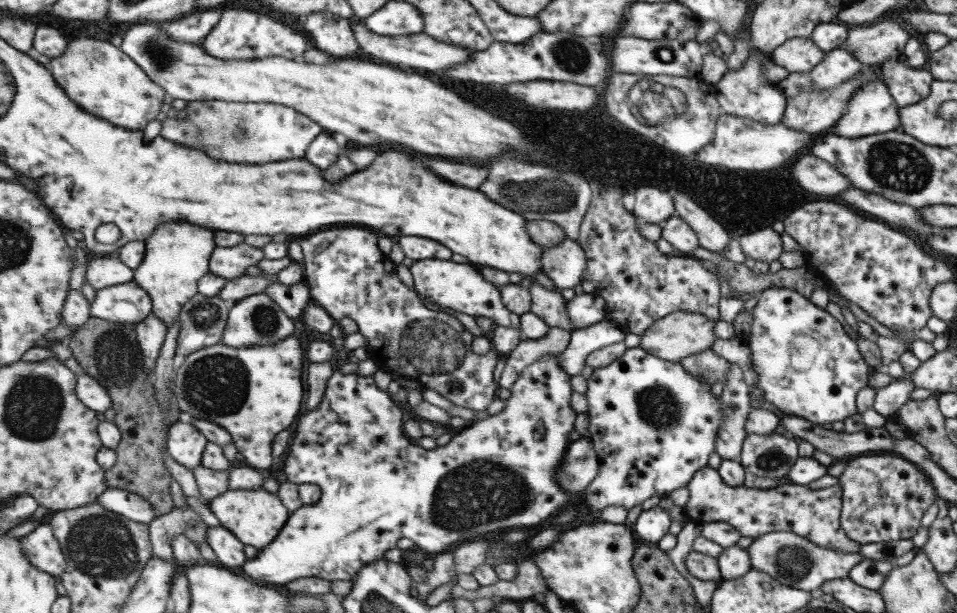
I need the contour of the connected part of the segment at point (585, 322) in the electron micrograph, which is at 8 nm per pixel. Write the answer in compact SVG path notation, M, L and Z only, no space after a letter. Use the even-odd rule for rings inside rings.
M582 293L574 295L565 301L565 308L574 330L591 326L603 318L607 318L604 300L593 293Z

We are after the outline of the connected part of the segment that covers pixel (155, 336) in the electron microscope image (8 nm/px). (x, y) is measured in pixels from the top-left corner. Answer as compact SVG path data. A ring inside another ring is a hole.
M153 313L136 326L138 339L142 345L145 372L151 375L157 366L161 349L165 344L168 327L163 320Z

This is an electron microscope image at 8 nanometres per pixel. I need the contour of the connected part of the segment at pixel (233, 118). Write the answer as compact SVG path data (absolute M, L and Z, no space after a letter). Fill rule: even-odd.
M209 100L188 102L187 120L191 120L202 131L201 146L197 150L205 150L209 156L223 158L227 162L249 162L249 164L265 164L265 162L279 162L291 158L303 158L310 144L325 132L321 125L310 117L298 112L295 108L274 103L240 103L228 100Z

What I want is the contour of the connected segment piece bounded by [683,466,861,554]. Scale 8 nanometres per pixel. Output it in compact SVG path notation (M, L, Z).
M704 466L693 474L686 484L688 501L683 512L691 523L725 522L741 537L755 539L767 532L787 532L797 534L821 548L839 553L857 553L859 543L849 540L840 527L841 489L838 484L809 489L807 486L784 482L775 488L749 489L742 484L730 486L725 484L718 472Z

